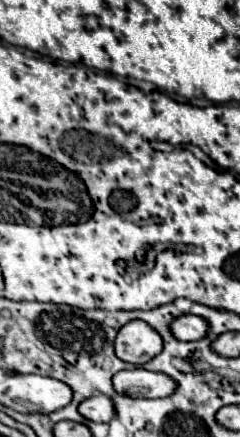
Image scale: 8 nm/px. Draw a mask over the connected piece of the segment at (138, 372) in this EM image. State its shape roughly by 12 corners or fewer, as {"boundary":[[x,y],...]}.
{"boundary":[[145,368],[117,372],[113,386],[133,398],[165,398],[171,376]]}

